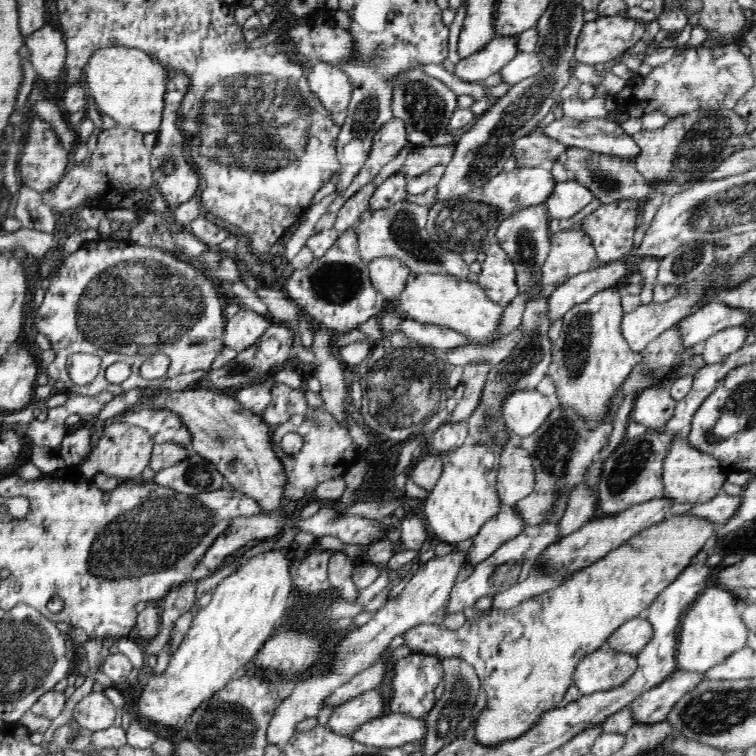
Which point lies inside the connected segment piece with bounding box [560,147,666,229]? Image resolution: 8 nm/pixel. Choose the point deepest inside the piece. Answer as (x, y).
(611, 178)

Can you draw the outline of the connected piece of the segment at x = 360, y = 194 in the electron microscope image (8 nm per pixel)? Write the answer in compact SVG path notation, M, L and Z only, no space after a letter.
M368 182L346 200L337 212L333 225L336 232L341 234L358 222L358 218L364 214L364 210L368 210L369 200L372 198L375 188L371 182Z

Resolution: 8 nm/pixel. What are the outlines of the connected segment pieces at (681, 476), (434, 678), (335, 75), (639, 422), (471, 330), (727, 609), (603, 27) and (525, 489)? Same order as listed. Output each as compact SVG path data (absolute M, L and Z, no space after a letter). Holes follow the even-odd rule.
M681 433L674 441L670 440L670 448L663 462L664 499L676 504L705 504L718 496L726 479L721 464L711 454L690 447L688 434Z
M415 652L396 661L384 684L387 685L389 691L387 711L402 712L414 718L425 718L437 700L434 695L434 689L444 678L444 671L440 662L440 659L423 652ZM391 693L393 693L393 697Z
M328 62L310 64L306 78L310 90L330 114L347 110L354 85L340 66Z
M648 387L640 391L631 411L631 421L638 428L659 430L672 419L677 401L668 389Z
M410 272L406 286L402 288L396 301L402 316L422 323L445 326L459 332L462 336L467 336L477 345L494 336L504 312L504 307L490 300L479 283L472 283L466 277L458 278L449 274L431 272L424 272L424 274Z
M723 587L702 590L696 602L682 614L678 632L676 664L678 670L704 673L747 647L748 627L736 609L733 591Z
M620 15L598 17L583 25L573 56L578 63L594 67L620 57L644 38L646 30L647 22L640 19L622 18Z
M507 443L501 447L498 463L497 494L502 508L513 508L534 488L535 470L530 453Z

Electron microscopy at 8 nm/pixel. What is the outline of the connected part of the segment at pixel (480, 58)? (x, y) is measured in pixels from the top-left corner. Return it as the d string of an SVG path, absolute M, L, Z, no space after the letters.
M497 36L482 50L460 59L454 66L454 74L466 82L484 81L488 76L500 72L519 53L516 40L516 37Z

